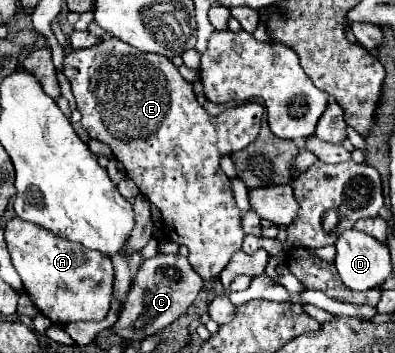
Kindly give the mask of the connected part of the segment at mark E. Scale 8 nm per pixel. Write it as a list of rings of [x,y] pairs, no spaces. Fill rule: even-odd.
[[[116,38],[102,40],[98,46],[86,50],[72,50],[64,58],[64,74],[72,84],[84,130],[90,138],[112,148],[116,160],[126,168],[126,176],[138,186],[140,194],[160,210],[168,238],[188,246],[188,262],[192,268],[204,280],[216,278],[226,268],[232,254],[240,250],[244,238],[240,210],[234,202],[230,180],[220,168],[220,158],[244,150],[256,140],[264,108],[258,102],[246,102],[214,118],[198,104],[192,84],[180,76],[178,68],[168,58],[132,50],[132,46]]]

